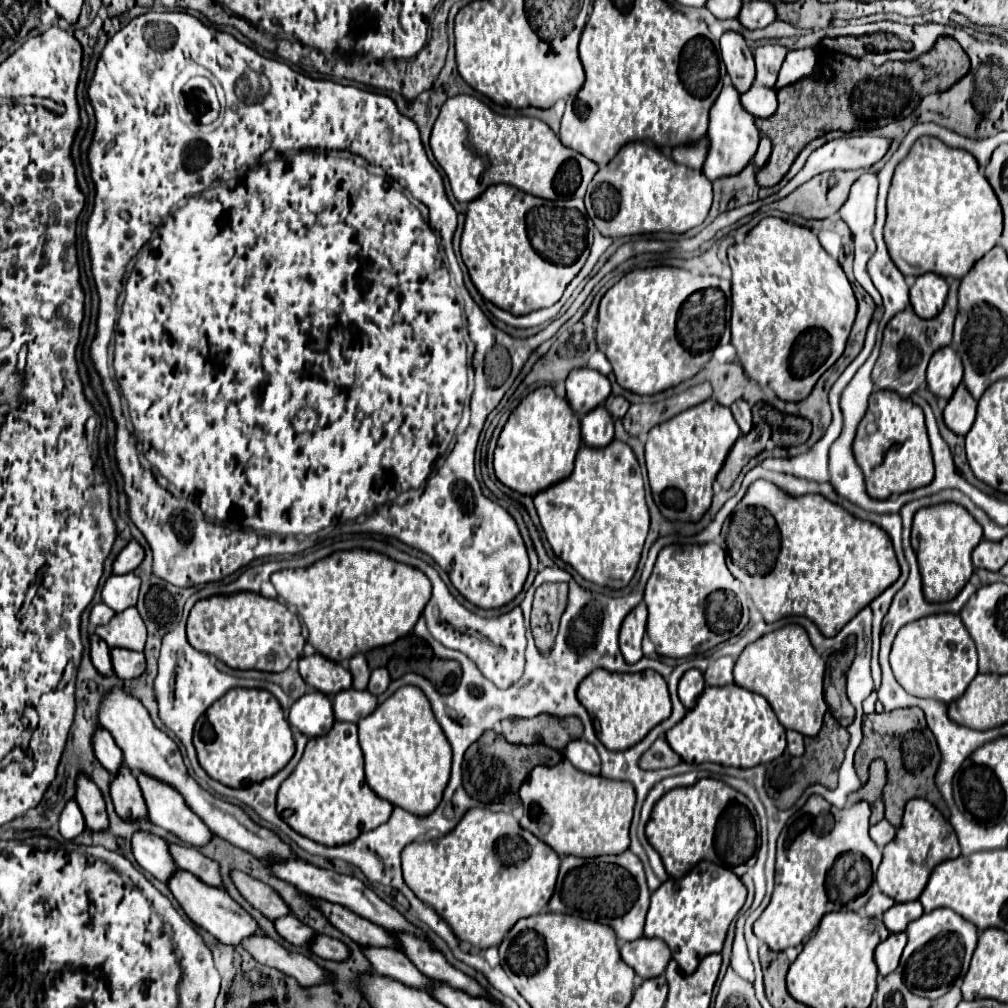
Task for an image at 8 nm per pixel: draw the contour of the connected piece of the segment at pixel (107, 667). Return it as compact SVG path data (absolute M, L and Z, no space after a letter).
M91 634L91 662L97 668L97 672L101 672L103 676L111 676L113 674L109 646L95 634Z

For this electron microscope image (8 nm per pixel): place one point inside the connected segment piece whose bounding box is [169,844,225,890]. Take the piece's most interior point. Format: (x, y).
(190, 859)

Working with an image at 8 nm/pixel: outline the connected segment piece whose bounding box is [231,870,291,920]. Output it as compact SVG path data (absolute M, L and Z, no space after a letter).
M233 870L231 878L233 878L235 886L239 888L239 892L245 896L245 900L253 908L263 912L269 920L277 920L281 916L291 914L291 908L287 908L287 904L283 904L283 898L271 886L267 886L261 880L257 880L245 872L239 872L239 870Z

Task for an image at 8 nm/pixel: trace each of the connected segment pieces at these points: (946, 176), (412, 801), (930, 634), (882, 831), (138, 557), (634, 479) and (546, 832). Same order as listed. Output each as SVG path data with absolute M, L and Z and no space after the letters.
M921 136L913 144L905 160L897 164L887 196L885 244L895 266L907 278L921 276L927 272L963 278L973 268L973 264L997 244L1001 230L1003 230L1001 204L987 178L979 172L977 160L965 150L957 150L943 144L935 136Z
M417 686L399 688L371 716L359 720L357 726L359 744L365 754L365 776L373 792L411 814L431 814L449 782L453 754L423 690Z
M933 614L905 624L893 642L891 668L897 682L919 698L933 698L945 704L957 700L977 676L975 642L963 626L959 614Z
M881 820L879 824L875 824L875 826L871 826L871 838L873 838L873 842L879 846L879 848L883 848L885 844L889 844L893 838L895 838L895 828L887 822L887 820Z
M131 540L115 558L113 562L113 572L115 574L129 574L133 572L145 558L145 550L137 540Z
M621 440L605 448L581 446L569 478L535 494L535 508L553 552L585 580L623 588L633 578L649 532L649 510L639 462Z
M561 760L557 766L535 766L529 778L523 782L519 796L525 808L520 826L549 844L559 856L573 854L583 858L595 858L601 854L619 854L629 848L629 826L635 806L635 788L631 782L607 780L603 776L585 774L579 772L573 764L569 764L569 760Z

